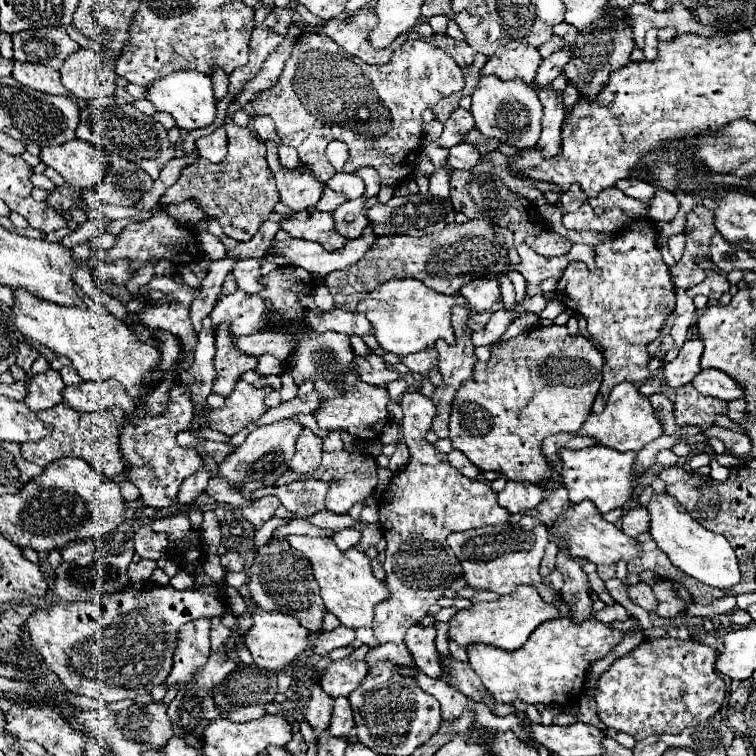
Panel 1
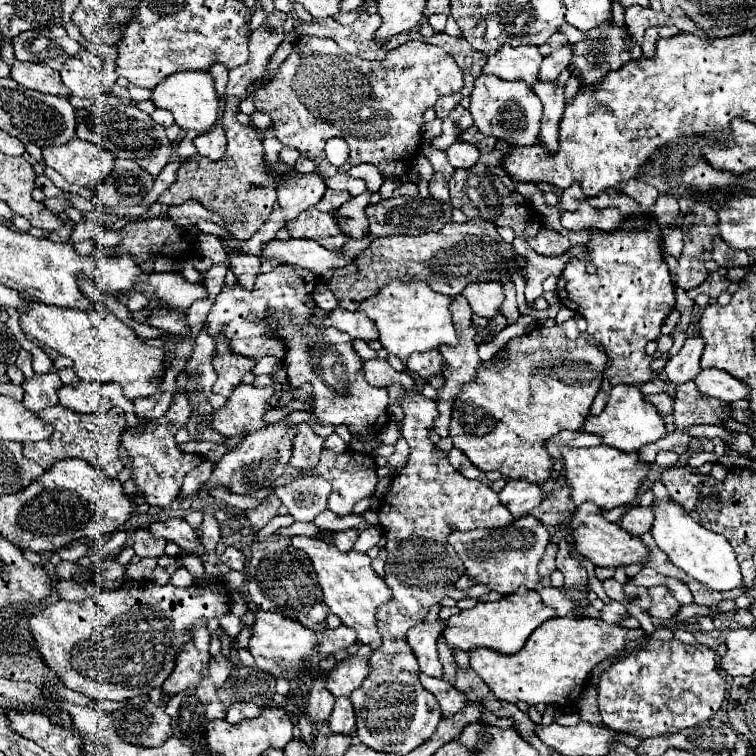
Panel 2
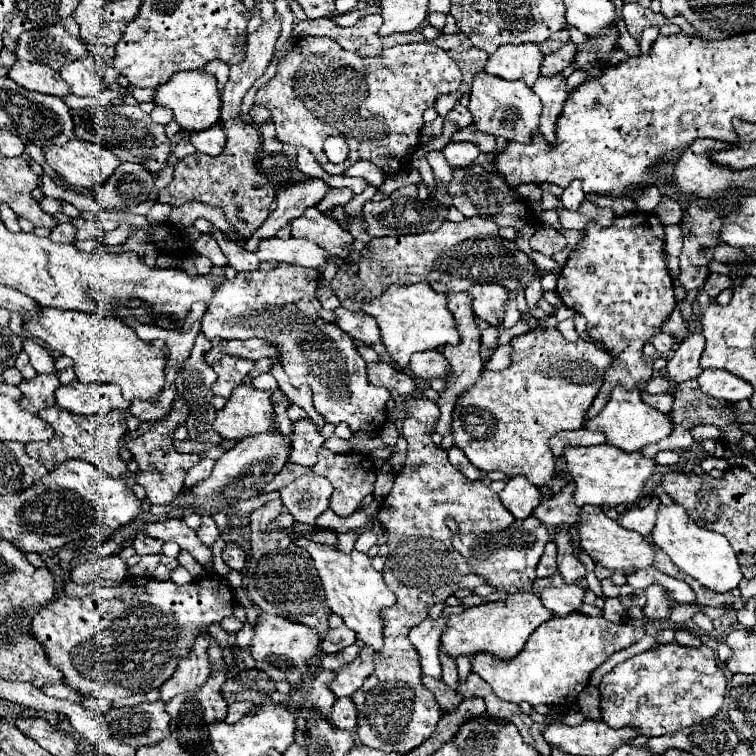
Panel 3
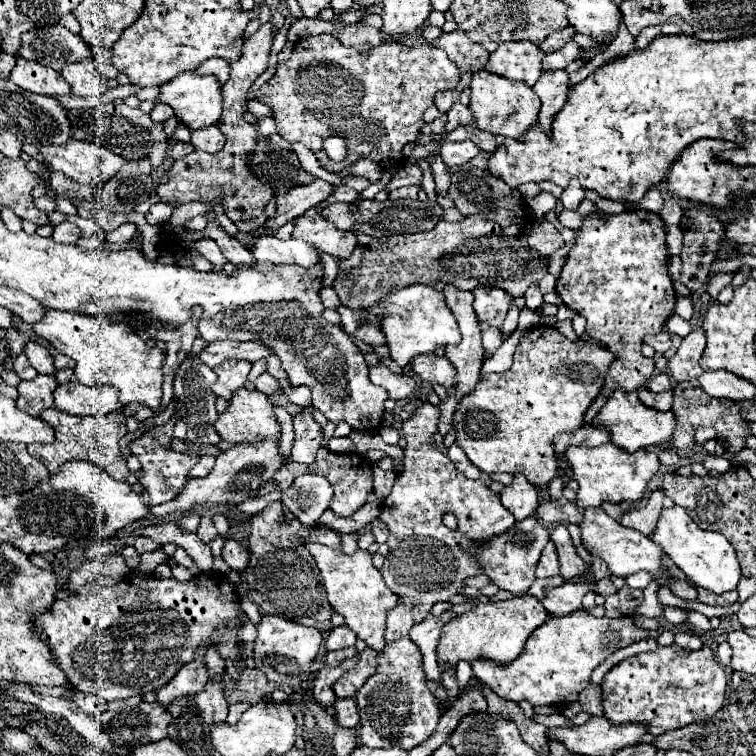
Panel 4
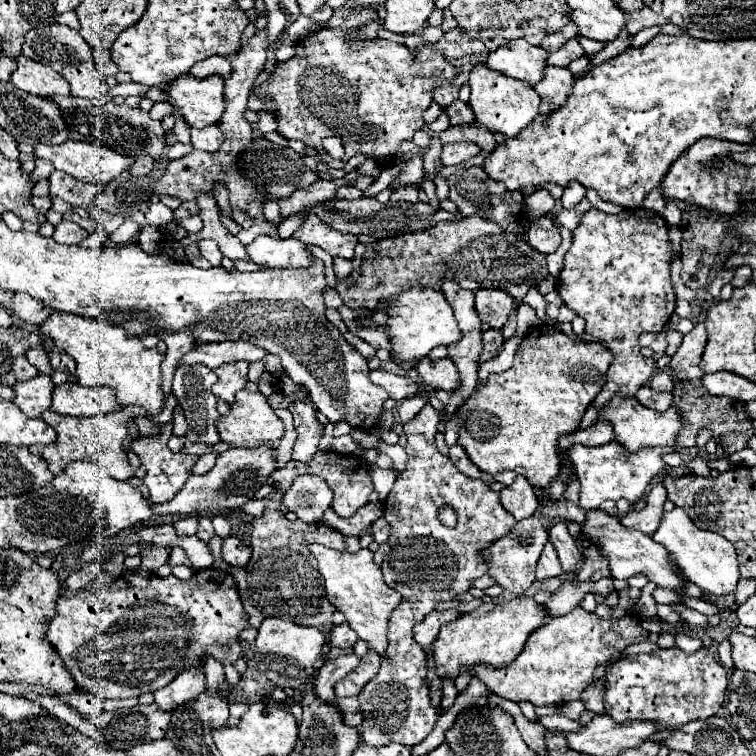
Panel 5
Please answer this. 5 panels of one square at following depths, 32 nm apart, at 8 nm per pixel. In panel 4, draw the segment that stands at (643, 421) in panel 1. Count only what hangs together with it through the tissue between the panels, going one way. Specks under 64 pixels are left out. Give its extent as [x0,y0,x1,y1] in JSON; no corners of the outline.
[590,390,676,452]

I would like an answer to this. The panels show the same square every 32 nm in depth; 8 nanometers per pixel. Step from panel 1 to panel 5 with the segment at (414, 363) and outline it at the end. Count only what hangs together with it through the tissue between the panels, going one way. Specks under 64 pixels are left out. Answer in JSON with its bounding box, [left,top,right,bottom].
[416,356,460,392]

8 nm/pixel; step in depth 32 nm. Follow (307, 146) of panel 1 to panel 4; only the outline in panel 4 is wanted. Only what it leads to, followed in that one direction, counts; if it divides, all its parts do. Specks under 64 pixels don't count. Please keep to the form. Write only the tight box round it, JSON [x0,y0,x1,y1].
[256,34,460,172]

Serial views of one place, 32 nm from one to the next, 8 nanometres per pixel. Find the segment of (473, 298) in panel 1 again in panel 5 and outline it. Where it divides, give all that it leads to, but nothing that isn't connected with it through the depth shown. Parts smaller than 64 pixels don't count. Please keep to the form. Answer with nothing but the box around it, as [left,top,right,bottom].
[476,290,516,330]

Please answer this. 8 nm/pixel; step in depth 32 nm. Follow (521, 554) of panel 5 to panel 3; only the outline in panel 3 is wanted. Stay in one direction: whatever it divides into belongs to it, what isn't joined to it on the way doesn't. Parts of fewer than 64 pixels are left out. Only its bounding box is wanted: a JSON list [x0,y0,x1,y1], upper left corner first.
[452,516,550,594]

